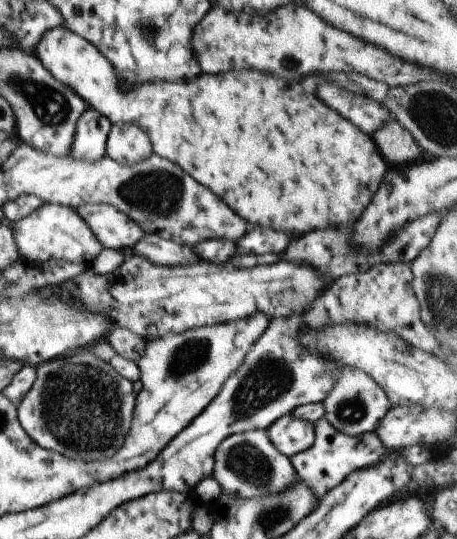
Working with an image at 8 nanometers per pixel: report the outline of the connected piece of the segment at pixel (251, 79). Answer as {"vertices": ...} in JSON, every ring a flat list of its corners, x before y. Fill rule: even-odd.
{"vertices":[[63,25,46,31,34,46,34,53,46,71,70,86,88,107,98,110,112,124,134,124,146,131,154,154,166,157,198,183,206,185,250,227,267,227,297,237,328,225,348,225,362,215,390,167,372,143,370,134,362,133,328,105,322,105,320,99,306,93,305,85,284,81,270,73,202,73,192,81,154,81,125,92,120,91,110,61,92,43]]}

